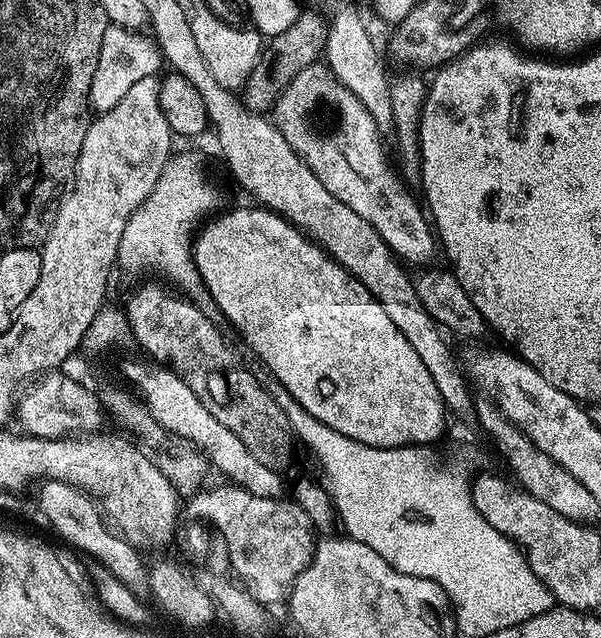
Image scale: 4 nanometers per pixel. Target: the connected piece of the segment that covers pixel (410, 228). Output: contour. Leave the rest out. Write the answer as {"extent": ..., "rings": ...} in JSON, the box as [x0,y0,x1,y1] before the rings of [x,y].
{"extent":[272,63,436,264],"rings":[[[325,63],[308,66],[300,70],[296,78],[292,78],[274,103],[272,123],[284,142],[288,142],[288,146],[305,162],[308,170],[312,170],[312,174],[316,174],[316,178],[324,182],[324,190],[328,190],[332,198],[340,198],[344,206],[356,210],[356,214],[360,214],[364,222],[371,224],[394,256],[402,260],[406,258],[414,264],[422,264],[433,258],[436,236],[432,231],[431,221],[423,205],[419,201],[418,205],[413,194],[405,188],[407,185],[396,171],[395,165],[394,168],[390,165],[390,160],[382,149],[382,136],[378,133],[381,132],[380,125],[374,121],[372,114],[368,114],[356,94],[352,94],[352,90],[348,90],[348,86],[344,86],[344,82],[340,82]]]}

